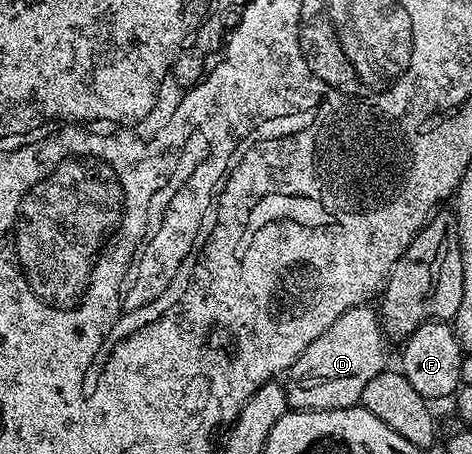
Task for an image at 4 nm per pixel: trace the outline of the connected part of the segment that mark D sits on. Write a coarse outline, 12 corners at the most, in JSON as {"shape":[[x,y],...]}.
{"shape":[[342,312],[287,370],[292,410],[357,405],[389,365],[379,313]]}

